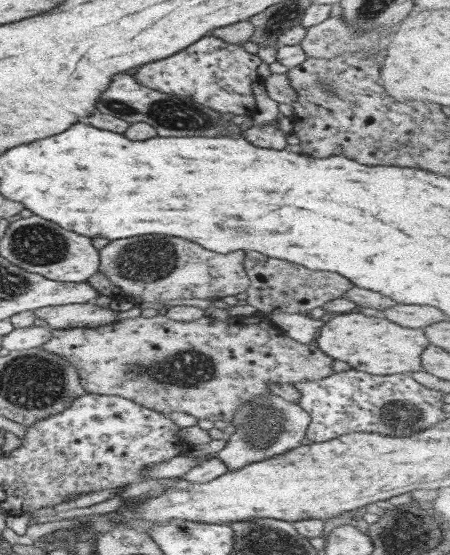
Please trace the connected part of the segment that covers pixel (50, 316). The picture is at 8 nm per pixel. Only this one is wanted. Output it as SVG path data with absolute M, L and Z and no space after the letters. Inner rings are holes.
M92 302L40 307L32 312L36 318L46 322L50 330L96 328L120 321L118 311L97 307Z

